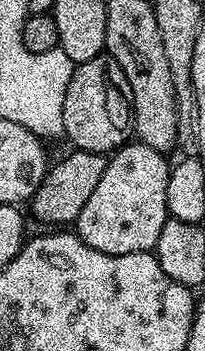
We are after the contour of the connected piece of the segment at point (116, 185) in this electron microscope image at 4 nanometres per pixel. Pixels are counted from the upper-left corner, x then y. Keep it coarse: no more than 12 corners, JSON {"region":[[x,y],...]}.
{"region":[[128,142],[73,228],[93,250],[154,249],[171,164]]}

